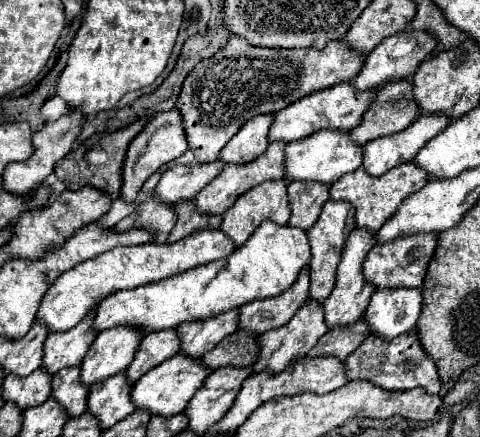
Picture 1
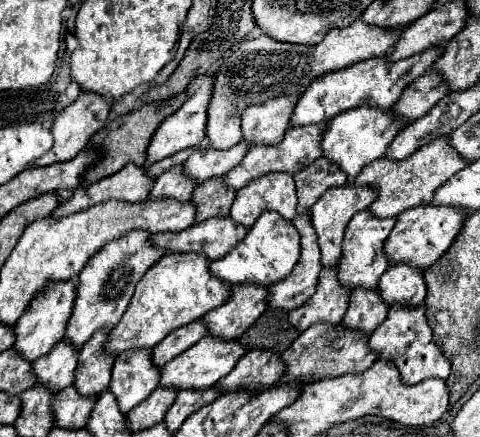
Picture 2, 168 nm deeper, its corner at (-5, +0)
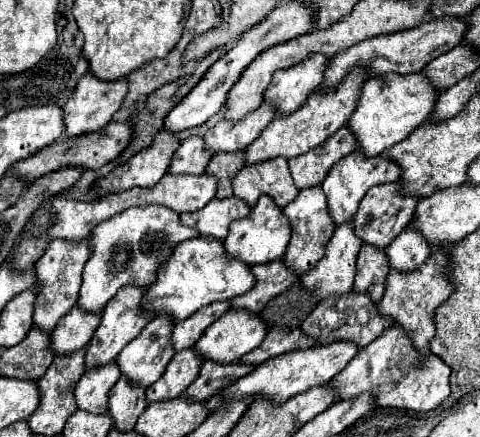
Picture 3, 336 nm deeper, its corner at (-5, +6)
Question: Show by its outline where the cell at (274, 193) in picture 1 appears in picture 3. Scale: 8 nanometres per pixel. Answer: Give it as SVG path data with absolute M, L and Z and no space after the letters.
M281 156L245 166L233 178L233 192L239 200L247 202L249 208L263 194L271 196L279 208L285 208L287 202L295 200L299 194L299 190L293 184L287 160Z

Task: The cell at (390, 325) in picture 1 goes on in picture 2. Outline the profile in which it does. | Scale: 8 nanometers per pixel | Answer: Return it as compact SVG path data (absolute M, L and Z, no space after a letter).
M391 264L379 280L379 292L387 304L417 306L427 294L423 272L411 264Z

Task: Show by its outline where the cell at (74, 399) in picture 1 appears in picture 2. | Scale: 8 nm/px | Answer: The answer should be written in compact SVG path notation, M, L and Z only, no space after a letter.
M95 332L93 340L81 348L77 370L75 370L75 388L81 396L101 394L109 388L111 368L115 362L115 352L105 352L107 332Z

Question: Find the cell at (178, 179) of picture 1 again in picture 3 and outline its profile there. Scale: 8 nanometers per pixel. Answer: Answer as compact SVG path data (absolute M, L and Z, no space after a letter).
M261 104L259 110L245 116L245 120L233 124L227 120L219 120L211 130L207 130L205 148L213 154L223 152L237 152L245 150L273 120L273 110L269 104Z

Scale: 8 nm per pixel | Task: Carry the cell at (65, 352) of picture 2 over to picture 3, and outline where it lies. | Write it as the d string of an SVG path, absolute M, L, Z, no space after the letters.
M77 306L59 320L51 334L51 350L55 356L69 356L85 348L101 322L101 314L85 314Z

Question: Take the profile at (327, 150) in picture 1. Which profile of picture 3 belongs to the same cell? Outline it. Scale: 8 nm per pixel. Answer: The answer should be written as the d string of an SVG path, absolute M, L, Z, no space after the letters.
M421 72L407 76L385 74L381 78L367 80L361 88L355 112L347 120L347 128L357 140L357 150L363 152L365 158L373 158L379 156L381 150L387 150L389 146L401 142L427 120L429 112L435 106L435 98L435 88L429 84L429 80L425 80Z

